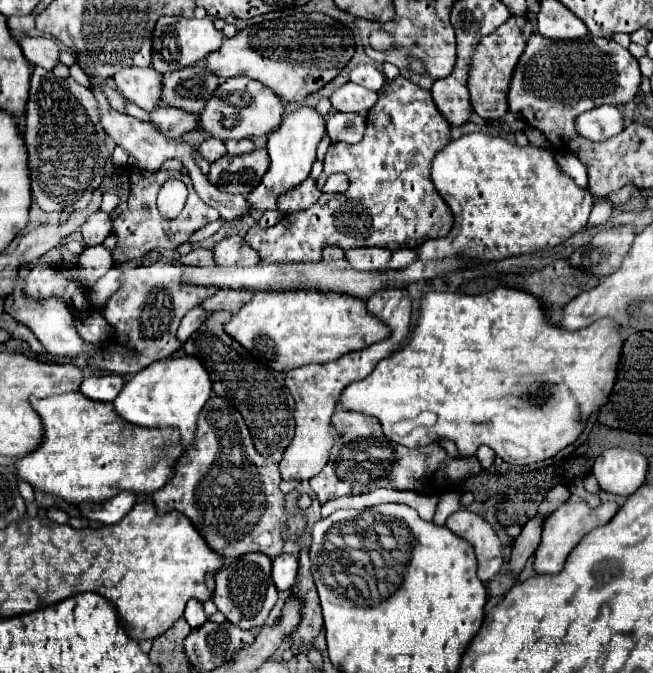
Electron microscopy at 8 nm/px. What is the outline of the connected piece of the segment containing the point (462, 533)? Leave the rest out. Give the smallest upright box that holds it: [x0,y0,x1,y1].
[445,509,503,583]

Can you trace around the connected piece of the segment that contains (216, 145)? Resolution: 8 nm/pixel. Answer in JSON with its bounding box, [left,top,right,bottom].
[199,137,227,163]

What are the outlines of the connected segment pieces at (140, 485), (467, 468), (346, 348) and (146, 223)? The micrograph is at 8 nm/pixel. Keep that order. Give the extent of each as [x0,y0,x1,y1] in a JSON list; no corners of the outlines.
[[17,393,183,503],[309,411,481,503],[225,289,391,373],[111,167,219,261]]

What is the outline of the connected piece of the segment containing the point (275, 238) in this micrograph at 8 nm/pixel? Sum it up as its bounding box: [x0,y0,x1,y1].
[245,77,453,261]

